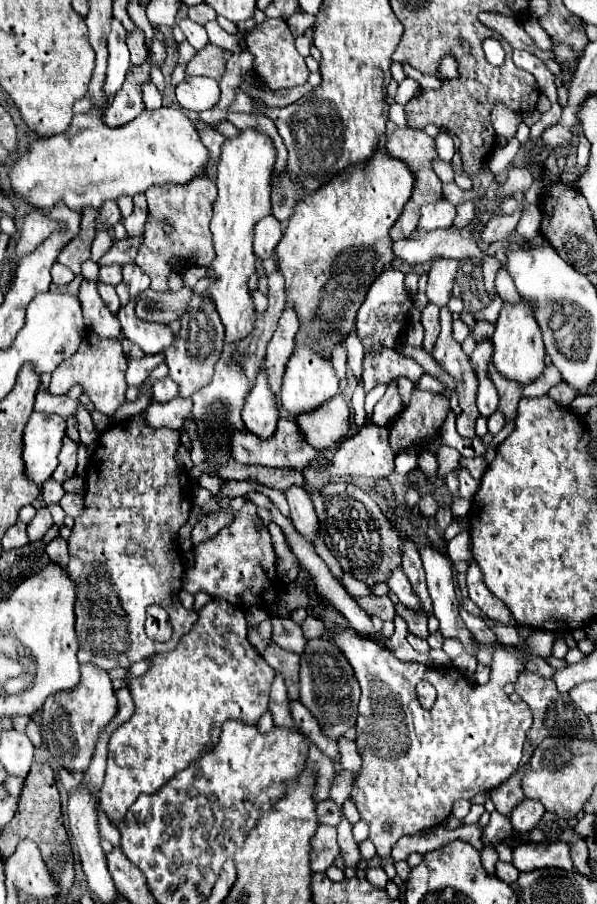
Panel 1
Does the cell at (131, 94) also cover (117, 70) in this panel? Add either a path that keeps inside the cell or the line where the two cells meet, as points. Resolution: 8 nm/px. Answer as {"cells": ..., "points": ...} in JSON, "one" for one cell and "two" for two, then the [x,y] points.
{"cells":"two","points":[[110,100],[114,98],[115,93],[117,93],[117,91],[121,90],[121,87],[125,82],[128,70],[130,70],[132,64]]}

